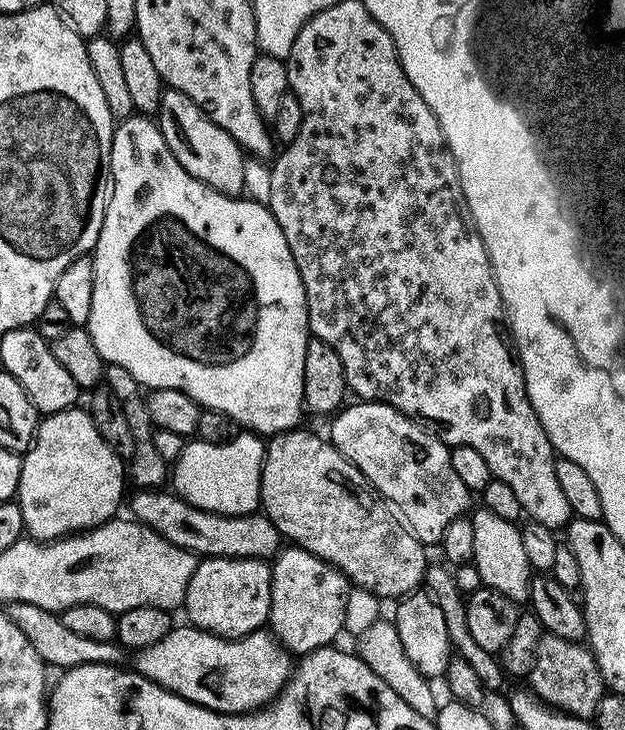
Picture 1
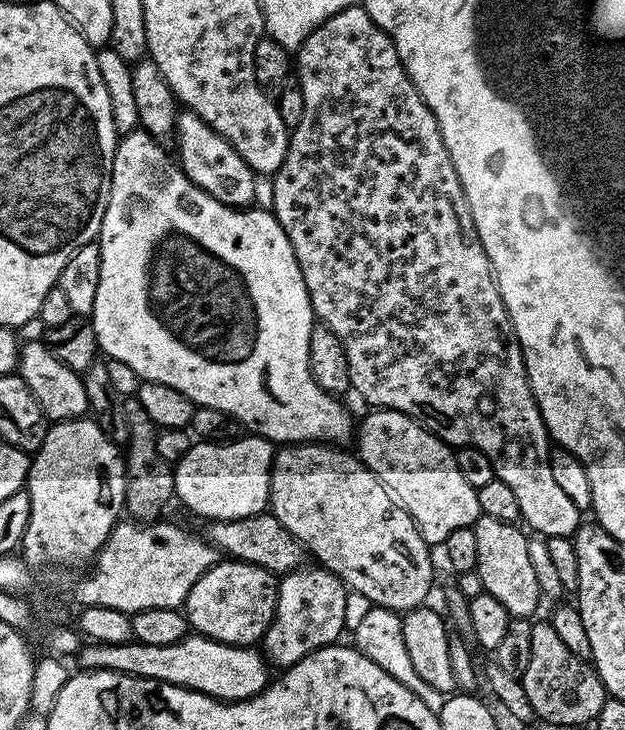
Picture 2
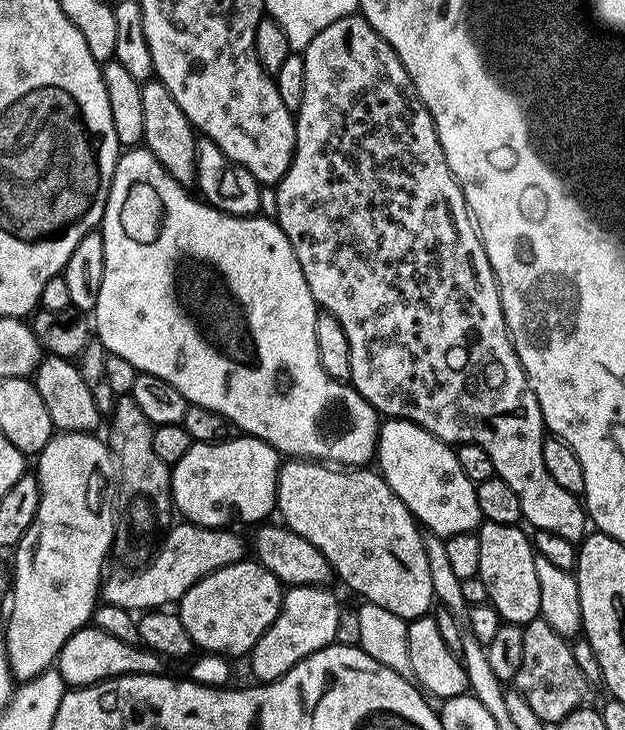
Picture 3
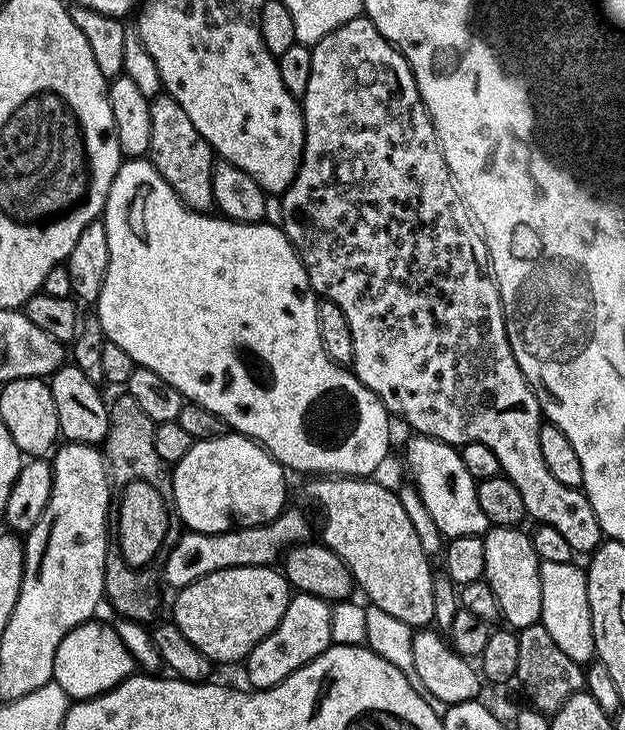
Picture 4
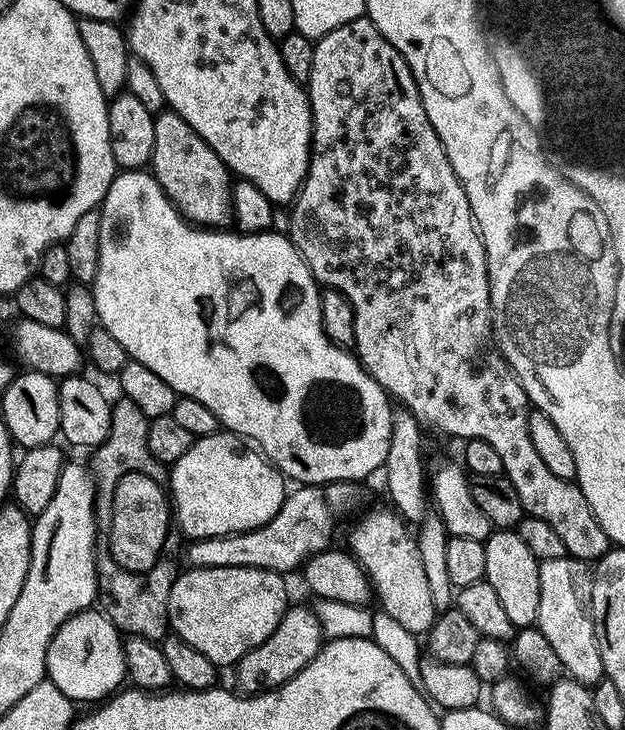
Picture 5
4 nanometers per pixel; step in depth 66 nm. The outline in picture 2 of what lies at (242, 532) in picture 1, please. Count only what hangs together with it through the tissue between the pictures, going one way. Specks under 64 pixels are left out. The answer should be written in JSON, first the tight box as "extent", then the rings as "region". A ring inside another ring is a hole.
{"extent":[203,510,305,578],"region":[[[265,510],[250,518],[237,520],[210,520],[203,526],[204,539],[216,547],[217,553],[247,564],[262,566],[277,578],[293,572],[305,563],[304,547],[300,545],[298,538],[294,538],[294,534],[290,534],[290,530],[286,530],[286,526],[282,526],[282,522],[278,522],[278,518],[272,516],[271,511]]]}

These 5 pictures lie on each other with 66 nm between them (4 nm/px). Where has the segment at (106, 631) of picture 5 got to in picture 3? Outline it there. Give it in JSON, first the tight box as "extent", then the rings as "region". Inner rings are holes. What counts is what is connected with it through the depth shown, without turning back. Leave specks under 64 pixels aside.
{"extent":[58,626,162,688],"region":[[[95,626],[79,628],[62,646],[58,669],[68,686],[85,688],[103,680],[115,680],[117,676],[154,676],[161,671],[162,657],[140,644],[122,642],[114,634]]]}

